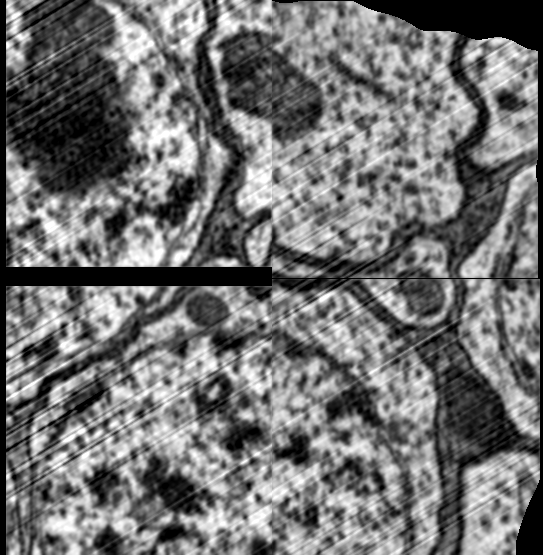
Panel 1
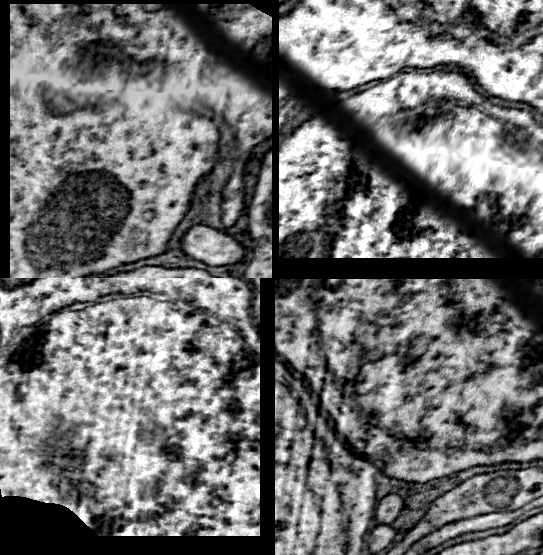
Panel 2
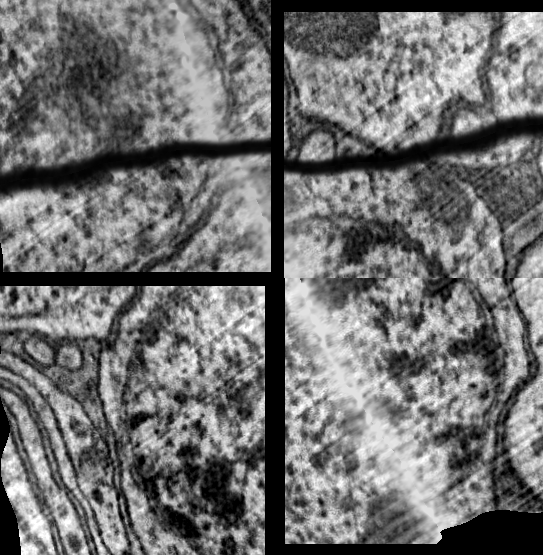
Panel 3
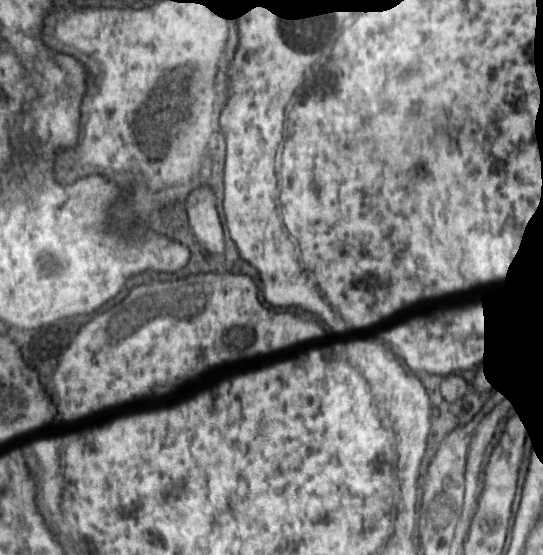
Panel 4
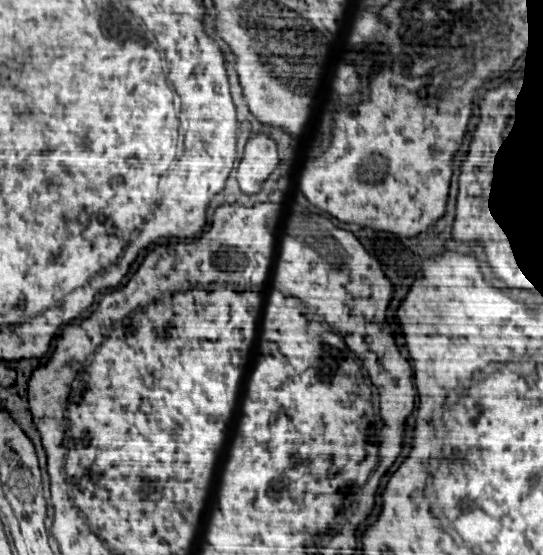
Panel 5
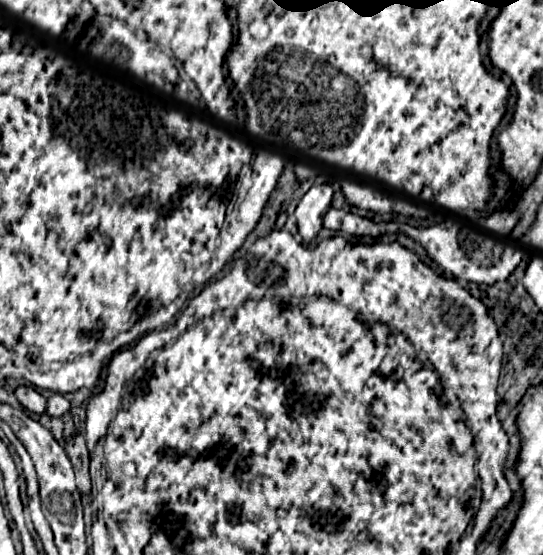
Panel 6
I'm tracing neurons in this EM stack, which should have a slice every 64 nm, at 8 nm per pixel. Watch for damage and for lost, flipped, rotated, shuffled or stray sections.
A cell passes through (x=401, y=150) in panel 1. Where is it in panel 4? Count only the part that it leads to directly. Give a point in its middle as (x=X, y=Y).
(x=153, y=107)

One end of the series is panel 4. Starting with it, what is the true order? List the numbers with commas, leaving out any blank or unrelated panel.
4, 5, 2, 3, 6, 1

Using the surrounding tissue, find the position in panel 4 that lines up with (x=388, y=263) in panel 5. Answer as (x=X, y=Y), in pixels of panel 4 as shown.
(x=48, y=357)

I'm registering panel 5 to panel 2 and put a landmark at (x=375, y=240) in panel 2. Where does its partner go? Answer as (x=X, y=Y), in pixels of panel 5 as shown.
(x=233, y=331)

